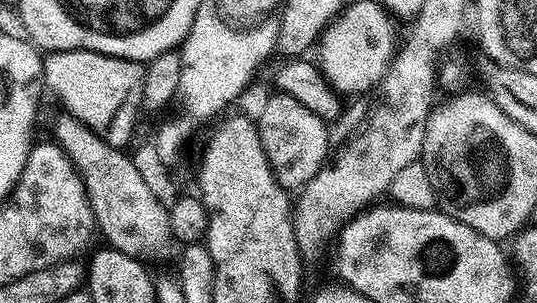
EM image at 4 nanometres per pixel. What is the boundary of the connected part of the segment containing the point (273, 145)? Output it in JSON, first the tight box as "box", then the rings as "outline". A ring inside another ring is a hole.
{"box":[255,93,329,193],"outline":[[[273,93],[273,96],[255,115],[257,132],[261,148],[275,181],[286,191],[293,193],[307,185],[315,173],[324,167],[325,158],[329,155],[329,127],[326,120],[320,119],[307,105],[295,101],[295,97],[284,93]]]}

